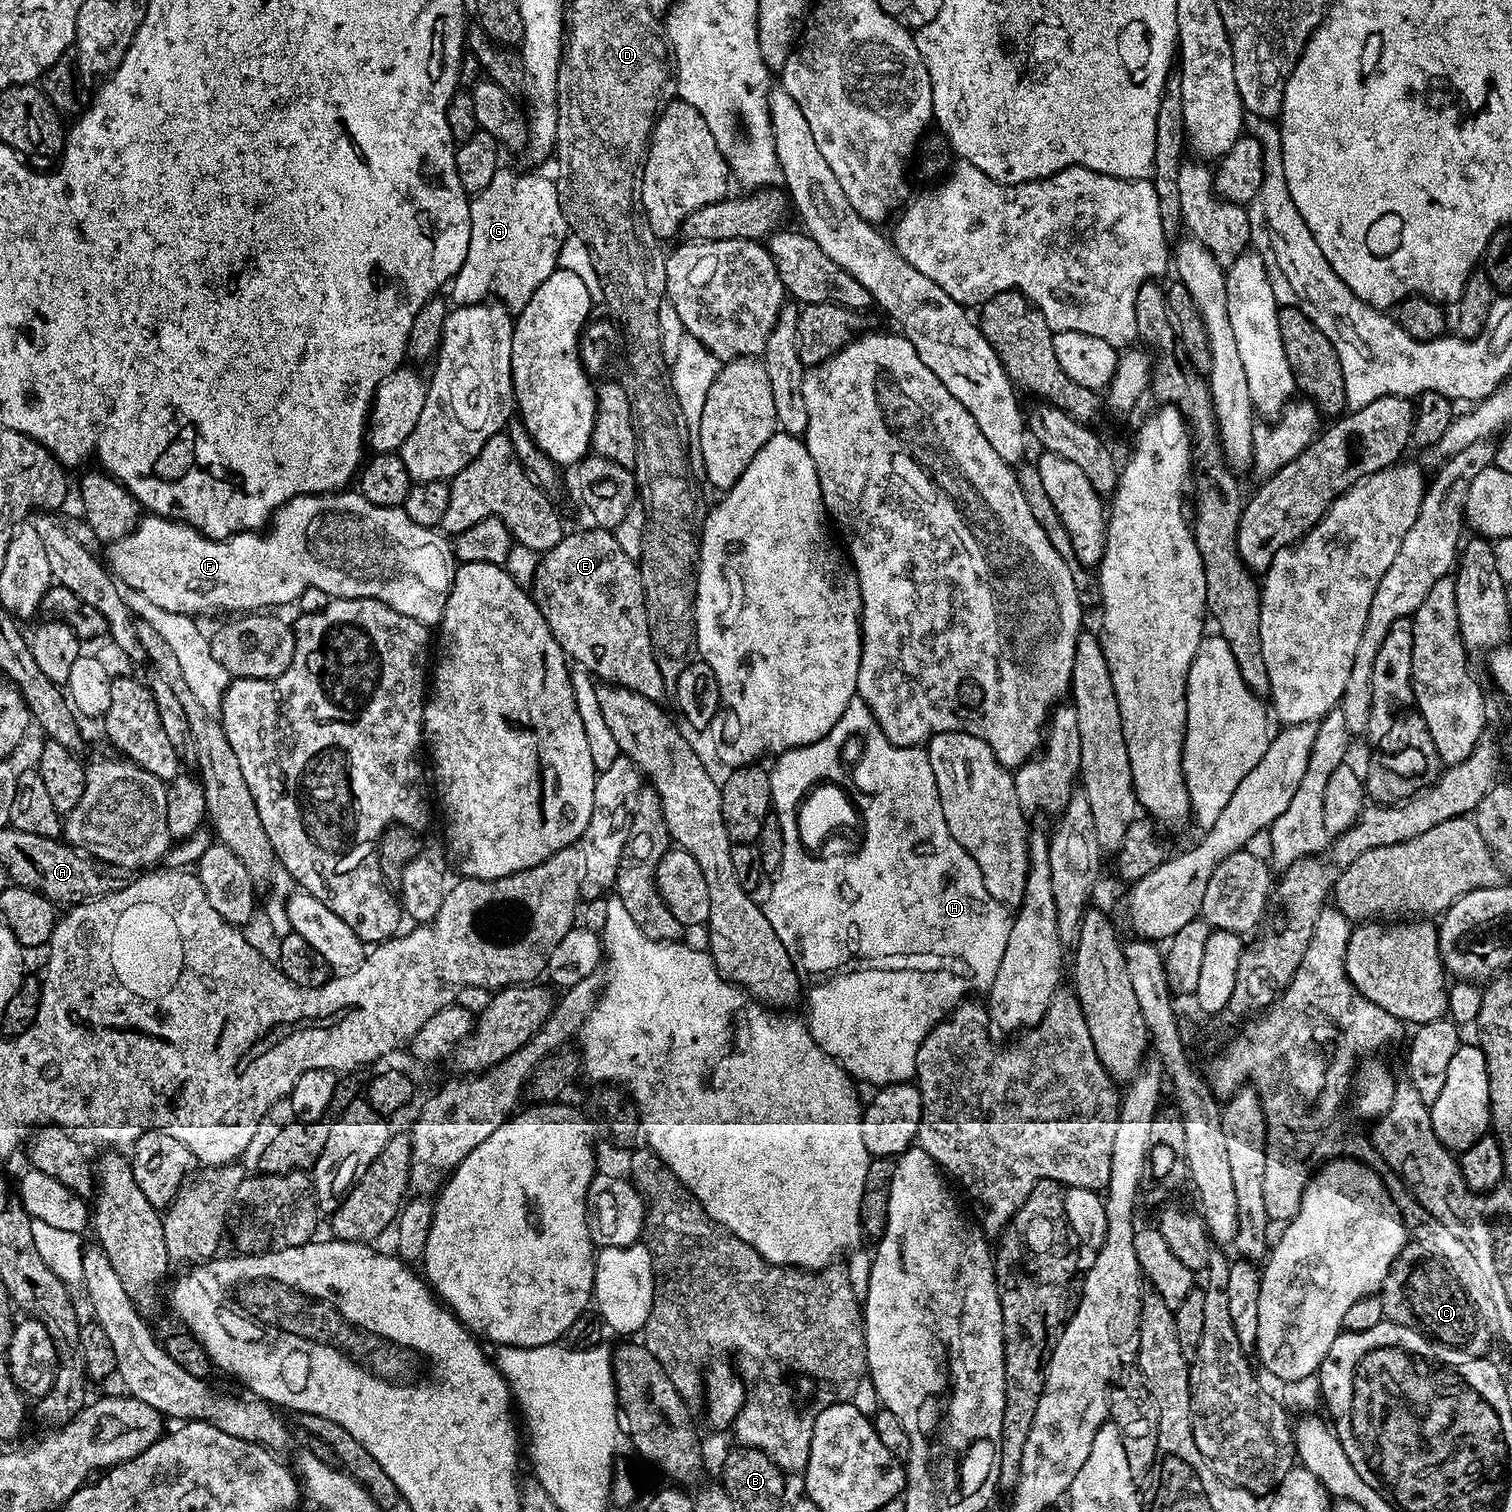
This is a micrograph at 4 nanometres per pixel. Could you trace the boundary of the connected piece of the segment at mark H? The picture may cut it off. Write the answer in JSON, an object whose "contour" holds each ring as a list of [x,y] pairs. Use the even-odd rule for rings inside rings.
{"contour":[[[853,702],[844,712],[844,719],[836,723],[835,728],[828,731],[828,734],[820,739],[819,744],[807,744],[801,748],[789,748],[786,752],[779,753],[780,768],[771,769],[772,778],[772,806],[774,813],[781,822],[782,838],[784,839],[784,849],[782,850],[782,860],[780,871],[777,872],[772,881],[772,889],[768,892],[768,901],[763,901],[762,907],[766,918],[770,922],[770,926],[774,926],[774,934],[778,934],[778,938],[782,938],[782,946],[786,946],[786,950],[790,954],[790,958],[794,962],[796,972],[800,976],[800,983],[806,989],[806,1004],[808,1000],[808,1016],[806,1015],[806,1023],[808,1032],[814,1038],[814,1042],[818,1042],[818,1046],[830,1057],[835,1060],[853,1081],[861,1082],[865,1080],[868,1084],[876,1084],[875,1086],[883,1086],[886,1084],[902,1084],[911,1081],[916,1074],[916,1055],[922,1046],[922,1042],[930,1034],[930,1030],[935,1028],[945,1016],[951,1013],[957,1004],[961,1003],[971,992],[987,993],[988,987],[994,982],[994,974],[998,974],[998,966],[1002,962],[1002,954],[1006,948],[1006,933],[1010,927],[1010,912],[999,902],[987,893],[986,886],[983,885],[982,870],[979,869],[978,862],[962,848],[951,837],[950,830],[947,829],[946,822],[940,815],[940,807],[936,802],[936,787],[933,784],[931,767],[928,764],[925,753],[920,750],[905,750],[902,746],[892,744],[890,738],[886,738],[886,734],[878,726],[878,722],[874,718],[874,714],[868,711],[867,706],[859,702]]]}

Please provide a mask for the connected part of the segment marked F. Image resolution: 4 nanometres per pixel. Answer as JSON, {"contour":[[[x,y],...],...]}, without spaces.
{"contour":[[[341,490],[335,494],[321,494],[319,496],[296,496],[288,500],[282,507],[277,508],[270,520],[270,527],[261,534],[259,531],[236,532],[233,536],[228,536],[225,540],[210,540],[198,528],[193,528],[191,524],[185,524],[179,520],[169,520],[166,516],[148,514],[137,523],[128,535],[121,540],[111,541],[107,545],[108,560],[107,567],[111,575],[125,589],[133,588],[137,592],[137,597],[154,602],[154,606],[162,606],[162,610],[174,612],[178,616],[185,618],[199,617],[199,612],[232,612],[228,614],[252,614],[257,610],[268,610],[271,604],[288,604],[291,600],[296,600],[307,588],[317,588],[320,592],[325,592],[325,597],[333,600],[353,600],[354,598],[366,598],[367,600],[377,600],[394,610],[398,614],[406,614],[406,618],[414,618],[418,622],[429,626],[439,625],[444,616],[444,607],[448,601],[448,595],[452,589],[452,583],[456,577],[458,561],[451,543],[443,540],[445,537],[439,531],[431,528],[424,528],[416,525],[404,512],[403,507],[383,508],[374,506],[365,496],[360,495],[356,490]]]}

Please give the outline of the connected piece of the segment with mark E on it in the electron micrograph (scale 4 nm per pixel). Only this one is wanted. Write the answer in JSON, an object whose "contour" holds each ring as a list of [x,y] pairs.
{"contour":[[[595,526],[589,529],[589,532],[569,531],[558,546],[543,553],[530,585],[530,595],[540,607],[542,618],[546,618],[546,626],[550,626],[550,634],[554,634],[560,649],[573,661],[576,659],[579,667],[591,672],[597,681],[617,684],[651,700],[663,701],[666,681],[652,649],[640,565],[618,546],[609,529]]]}

